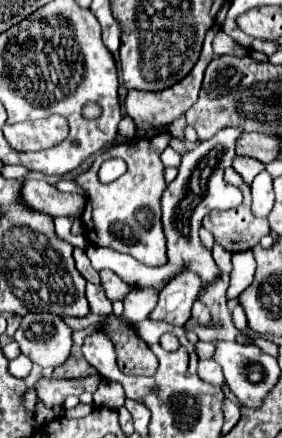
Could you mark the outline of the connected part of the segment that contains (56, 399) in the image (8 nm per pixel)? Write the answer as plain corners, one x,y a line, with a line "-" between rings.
92,375
86,379
40,379
40,383
36,385
36,393
46,403
46,407
52,409
54,405
62,405
68,395
80,397
84,391
94,393
100,381
100,375

